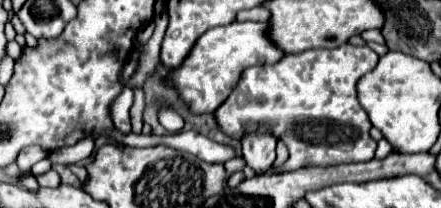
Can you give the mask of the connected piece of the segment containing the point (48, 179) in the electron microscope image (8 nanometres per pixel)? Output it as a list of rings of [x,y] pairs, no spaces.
[[[49,170],[47,174],[37,176],[37,180],[39,180],[39,184],[41,184],[43,188],[57,188],[57,184],[61,182],[61,176],[59,176],[55,170]]]

